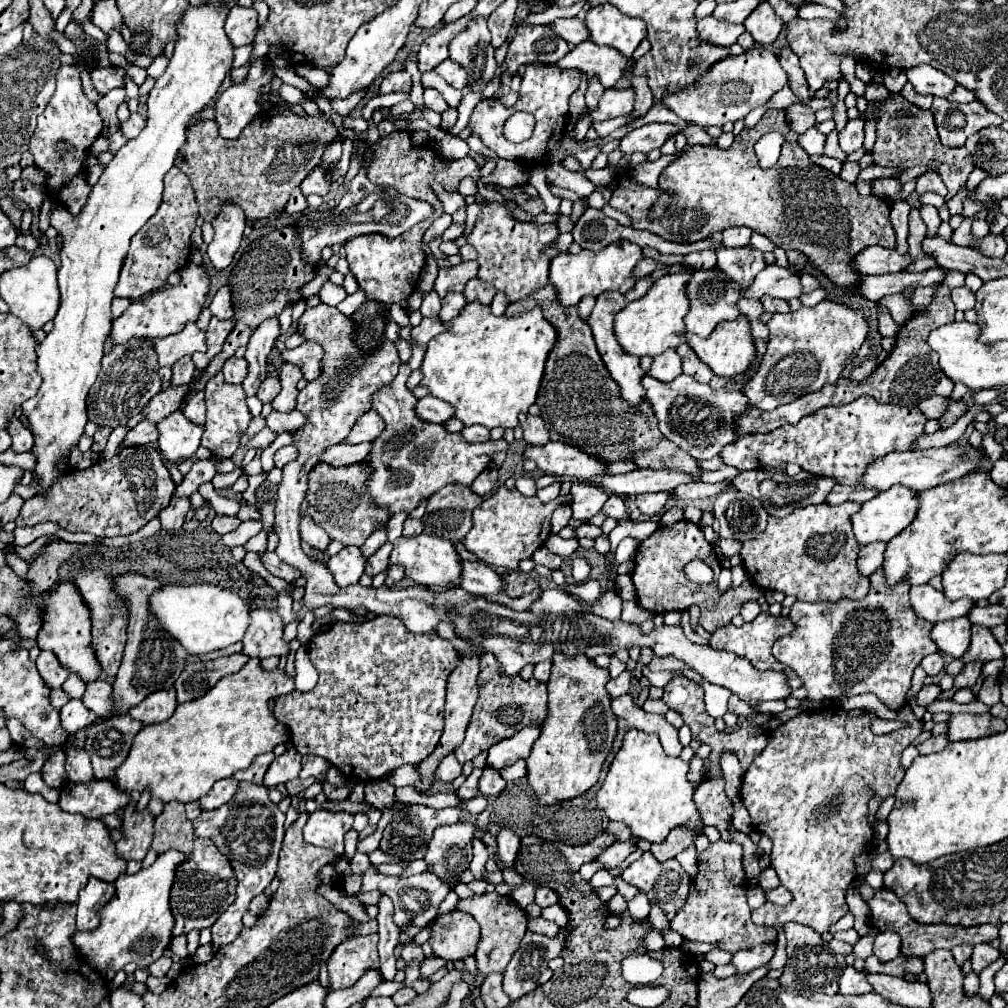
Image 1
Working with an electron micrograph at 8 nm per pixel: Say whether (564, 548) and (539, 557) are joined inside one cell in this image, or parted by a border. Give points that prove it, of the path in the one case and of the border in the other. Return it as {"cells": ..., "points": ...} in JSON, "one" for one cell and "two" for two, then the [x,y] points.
{"cells":"two","points":[[545,545],[554,554],[561,556],[563,559]]}

